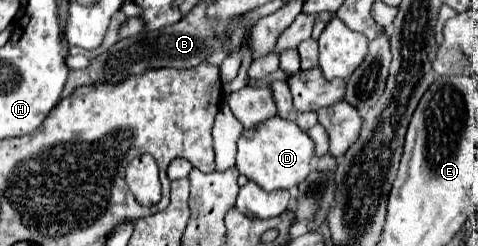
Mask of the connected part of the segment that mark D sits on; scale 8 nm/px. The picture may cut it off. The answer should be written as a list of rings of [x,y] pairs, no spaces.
[[[279,116],[261,122],[255,130],[245,130],[237,140],[237,170],[249,180],[257,182],[263,190],[293,188],[299,186],[311,172],[315,158],[315,142],[295,122],[287,122]]]

